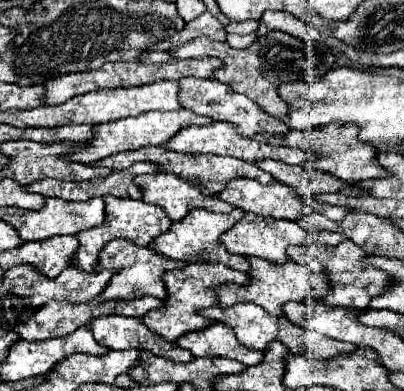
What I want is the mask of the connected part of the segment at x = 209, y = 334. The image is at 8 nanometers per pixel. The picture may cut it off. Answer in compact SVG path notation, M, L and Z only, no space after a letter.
M213 323L207 329L187 333L177 339L177 345L189 349L195 357L227 357L245 363L247 367L259 365L263 361L263 351L251 351L243 347L231 327L223 327L223 323Z

